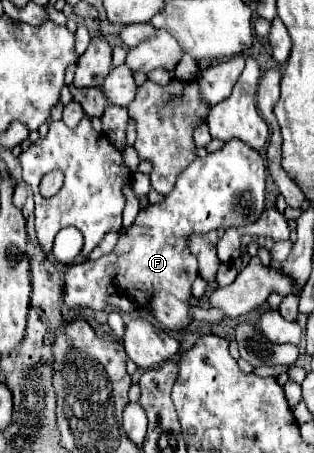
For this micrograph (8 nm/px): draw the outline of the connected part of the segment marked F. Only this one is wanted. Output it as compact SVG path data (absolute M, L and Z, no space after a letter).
M229 140L221 150L207 154L205 158L195 158L181 176L177 176L175 188L161 198L157 204L147 204L139 210L137 218L129 228L123 228L119 232L119 240L113 246L109 254L103 254L95 262L81 262L73 264L65 274L65 288L63 288L63 300L71 310L77 308L91 308L95 312L101 312L107 308L107 296L119 294L131 298L139 308L149 310L165 328L175 332L185 332L189 324L193 322L193 292L191 284L199 276L197 274L197 258L189 250L189 238L193 234L207 234L211 230L219 228L241 228L245 224L251 224L259 220L263 208L265 208L265 160L261 154L247 144L241 144L241 140Z

